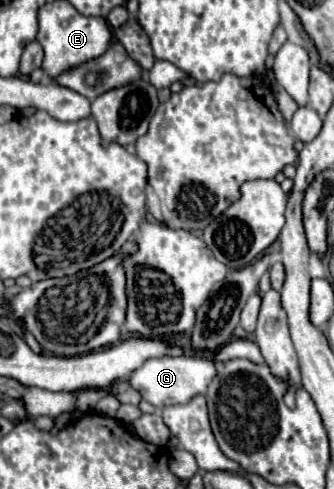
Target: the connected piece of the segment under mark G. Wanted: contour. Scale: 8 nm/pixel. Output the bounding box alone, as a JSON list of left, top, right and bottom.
[128,356,216,408]

